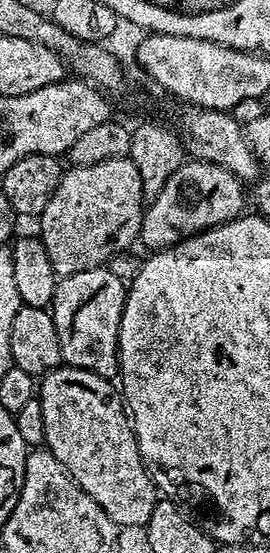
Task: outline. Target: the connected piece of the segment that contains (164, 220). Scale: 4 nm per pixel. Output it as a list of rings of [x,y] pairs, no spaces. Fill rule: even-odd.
[[[189,158],[170,177],[170,181],[162,185],[162,193],[158,193],[158,197],[154,197],[145,206],[139,242],[145,243],[152,251],[161,251],[163,247],[173,247],[178,241],[189,239],[192,235],[197,235],[199,231],[209,231],[211,227],[228,223],[232,219],[239,219],[246,211],[246,187],[245,191],[244,187],[245,184],[238,176],[220,165]]]

